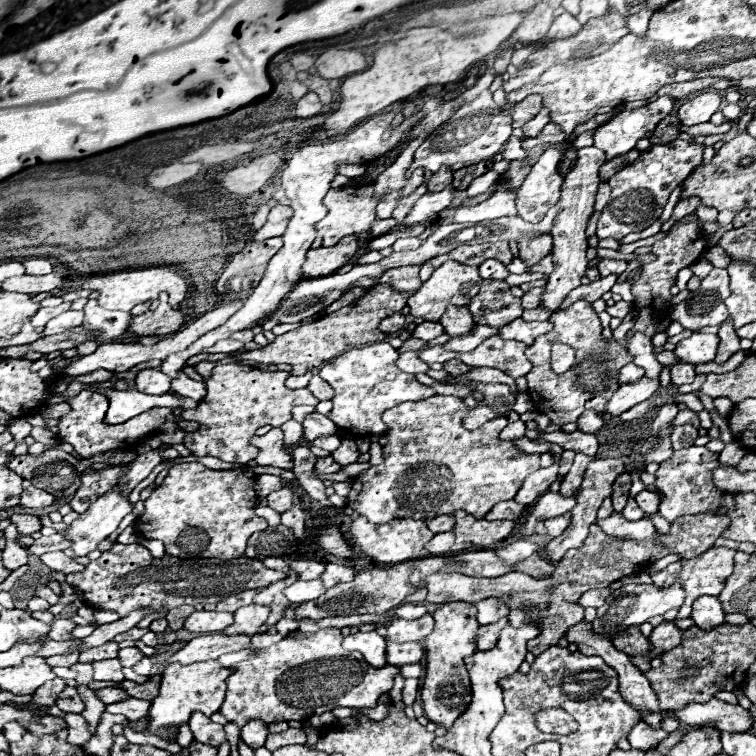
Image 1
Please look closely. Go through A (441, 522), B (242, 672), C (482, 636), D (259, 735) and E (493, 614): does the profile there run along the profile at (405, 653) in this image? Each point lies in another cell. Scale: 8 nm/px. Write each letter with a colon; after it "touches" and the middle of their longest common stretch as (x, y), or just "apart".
A: apart
B: touches (393, 664)
C: apart
D: apart
E: apart

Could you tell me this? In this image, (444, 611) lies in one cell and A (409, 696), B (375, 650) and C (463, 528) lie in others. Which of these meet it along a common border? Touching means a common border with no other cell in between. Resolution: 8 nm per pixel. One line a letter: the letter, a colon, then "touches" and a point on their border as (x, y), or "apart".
A: touches (418, 690)
B: apart
C: apart

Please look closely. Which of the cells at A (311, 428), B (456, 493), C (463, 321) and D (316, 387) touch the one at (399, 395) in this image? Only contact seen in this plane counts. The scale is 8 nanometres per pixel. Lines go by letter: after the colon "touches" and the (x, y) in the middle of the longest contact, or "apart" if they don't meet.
A: touches (332, 421)
B: touches (401, 402)
C: apart
D: touches (327, 382)

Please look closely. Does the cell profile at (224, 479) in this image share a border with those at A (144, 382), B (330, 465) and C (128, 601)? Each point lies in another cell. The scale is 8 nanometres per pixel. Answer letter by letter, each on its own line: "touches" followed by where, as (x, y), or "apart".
A: apart
B: apart
C: touches (203, 557)

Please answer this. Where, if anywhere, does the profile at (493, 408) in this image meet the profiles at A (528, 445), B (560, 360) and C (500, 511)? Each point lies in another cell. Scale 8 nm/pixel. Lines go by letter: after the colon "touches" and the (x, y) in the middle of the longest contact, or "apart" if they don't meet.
A: apart
B: apart
C: apart

